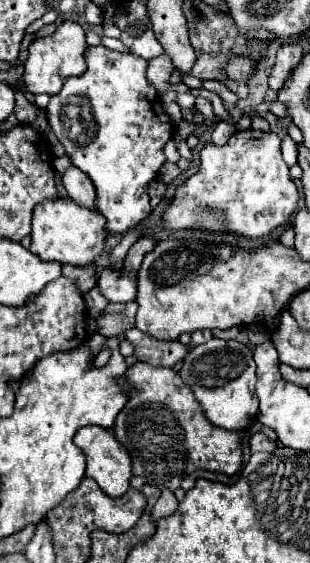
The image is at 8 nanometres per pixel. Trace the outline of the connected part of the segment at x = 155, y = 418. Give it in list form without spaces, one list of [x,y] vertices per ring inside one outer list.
[[[136,362],[128,366],[126,374],[118,378],[118,384],[124,386],[128,394],[126,406],[120,410],[114,422],[114,436],[124,444],[132,458],[132,474],[142,476],[148,482],[162,484],[176,492],[180,488],[180,482],[190,476],[196,470],[210,470],[210,472],[220,472],[226,476],[232,476],[240,470],[242,466],[242,432],[230,432],[212,426],[204,412],[202,406],[194,400],[192,390],[182,384],[180,376],[172,368],[154,368],[144,362]]]

